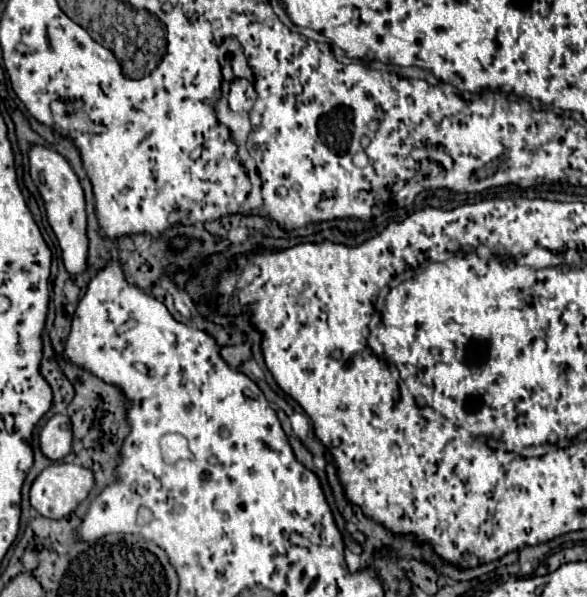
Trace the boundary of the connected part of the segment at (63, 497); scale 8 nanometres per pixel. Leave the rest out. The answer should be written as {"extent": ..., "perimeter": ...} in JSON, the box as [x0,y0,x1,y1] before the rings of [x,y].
{"extent":[30,463,94,519],"perimeter":[[[52,463],[34,481],[30,489],[30,503],[40,515],[48,519],[62,519],[70,515],[90,495],[92,489],[94,489],[94,473],[90,469],[74,463]]]}

